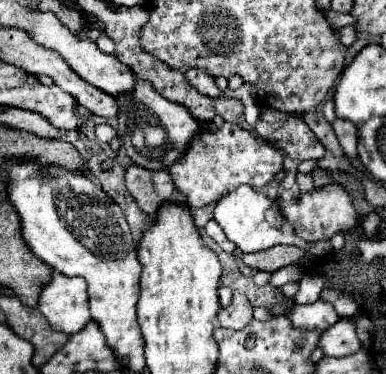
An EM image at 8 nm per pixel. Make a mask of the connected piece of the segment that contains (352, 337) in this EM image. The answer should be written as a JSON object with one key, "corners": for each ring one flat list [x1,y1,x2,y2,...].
{"corners":[[339,320,335,326,327,328,319,340,319,348,325,352,325,356,349,356,357,348,361,348,357,334,355,334,355,322,353,320]]}

